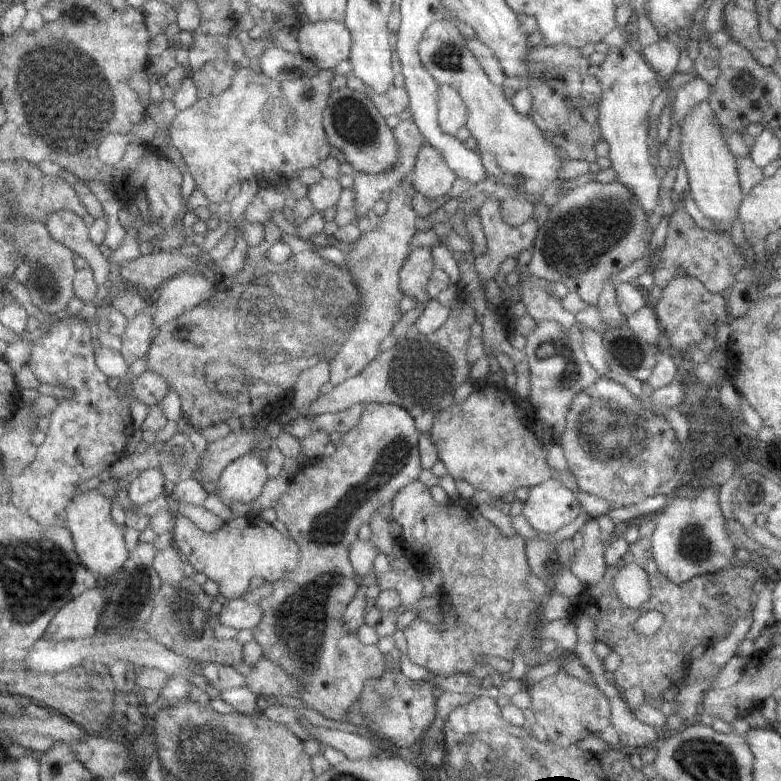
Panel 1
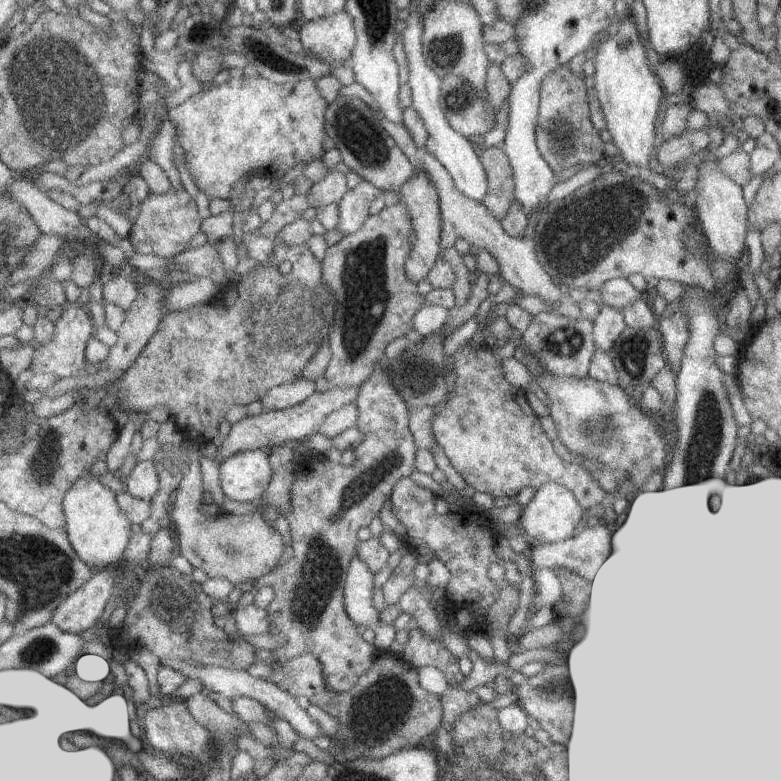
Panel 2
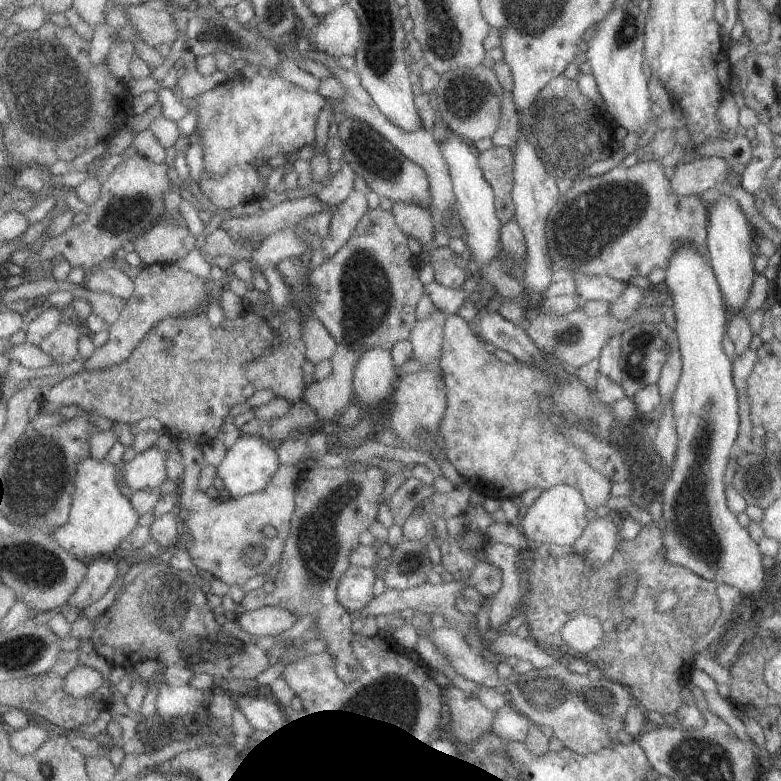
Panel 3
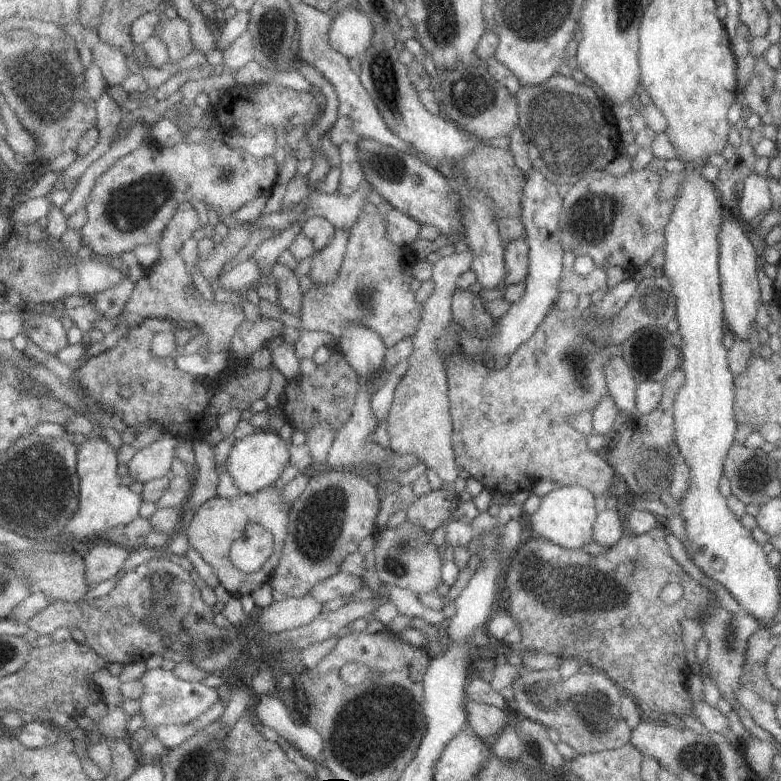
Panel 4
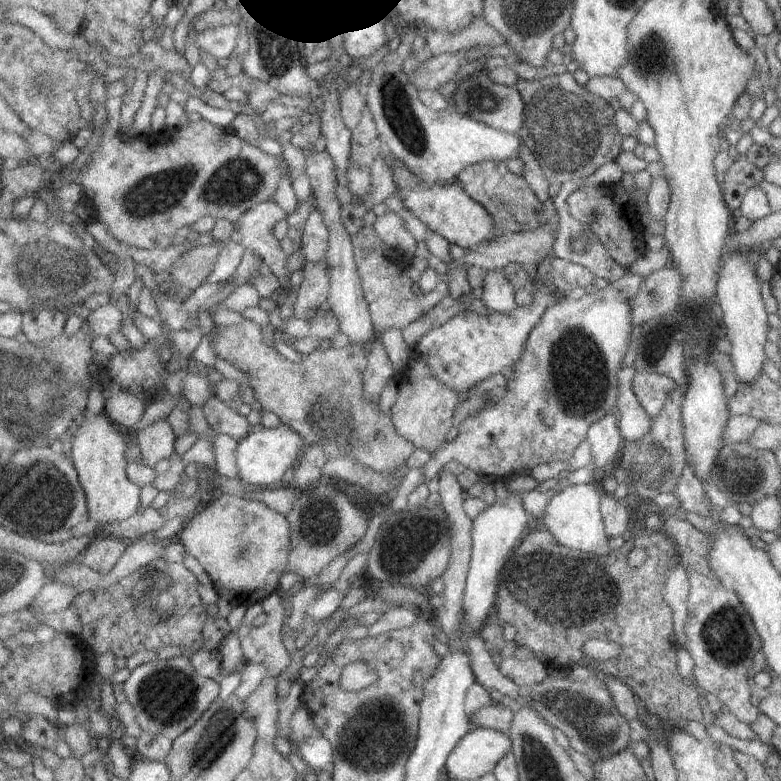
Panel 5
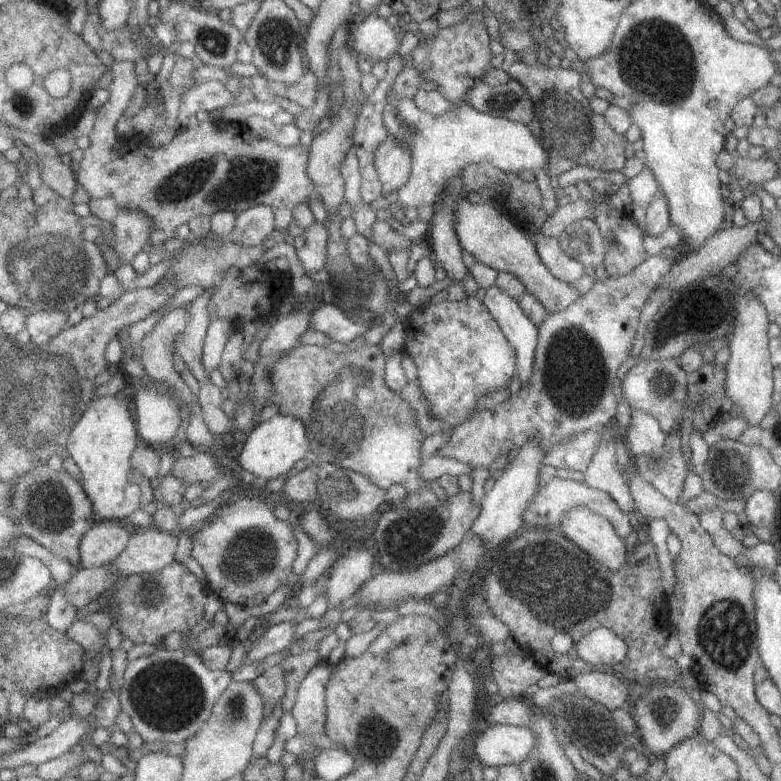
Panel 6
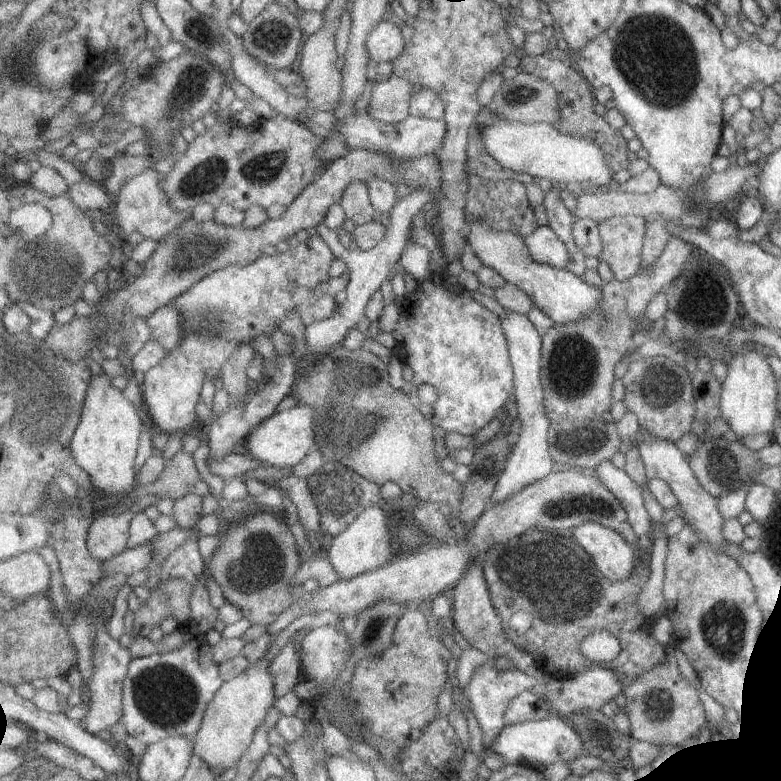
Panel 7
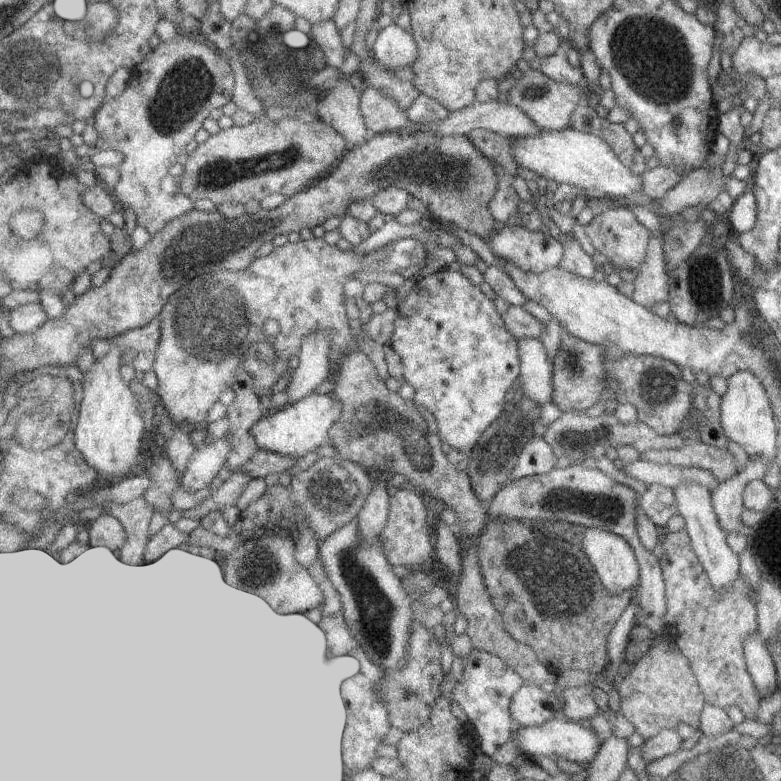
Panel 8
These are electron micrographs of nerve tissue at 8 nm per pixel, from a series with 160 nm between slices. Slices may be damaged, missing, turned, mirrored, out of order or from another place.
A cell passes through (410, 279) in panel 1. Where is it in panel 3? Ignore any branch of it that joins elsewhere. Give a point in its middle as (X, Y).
(417, 221)

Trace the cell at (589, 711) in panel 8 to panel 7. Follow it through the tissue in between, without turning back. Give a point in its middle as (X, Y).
(595, 689)

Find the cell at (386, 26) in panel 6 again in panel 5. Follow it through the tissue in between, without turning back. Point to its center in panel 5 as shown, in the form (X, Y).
(367, 33)

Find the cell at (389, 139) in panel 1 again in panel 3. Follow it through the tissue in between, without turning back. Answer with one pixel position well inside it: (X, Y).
(389, 173)

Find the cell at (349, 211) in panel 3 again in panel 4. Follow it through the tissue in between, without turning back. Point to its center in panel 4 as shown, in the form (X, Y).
(326, 265)

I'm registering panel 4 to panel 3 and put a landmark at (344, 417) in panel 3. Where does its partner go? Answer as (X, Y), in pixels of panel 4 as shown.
(344, 417)

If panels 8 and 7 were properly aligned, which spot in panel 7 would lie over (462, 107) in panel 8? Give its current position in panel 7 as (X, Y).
(462, 107)

